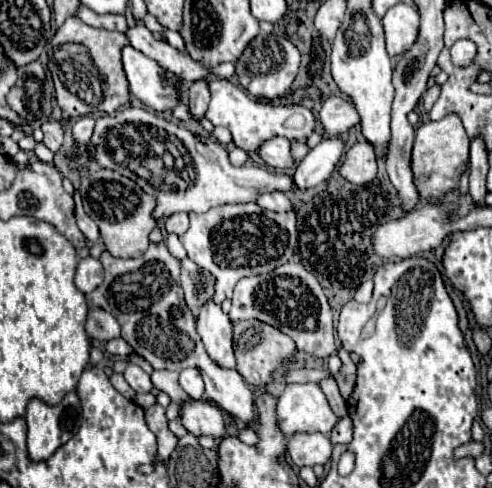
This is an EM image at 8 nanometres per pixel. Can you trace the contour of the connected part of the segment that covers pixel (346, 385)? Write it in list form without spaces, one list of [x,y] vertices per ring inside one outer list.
[[[342,348],[340,352],[338,352],[338,356],[340,356],[340,360],[342,360],[342,368],[340,368],[340,372],[338,372],[338,386],[340,386],[340,394],[342,394],[342,398],[344,400],[348,400],[350,398],[350,394],[352,394],[352,390],[354,390],[354,384],[356,384],[356,364],[352,362],[352,358],[350,358],[350,354]]]

